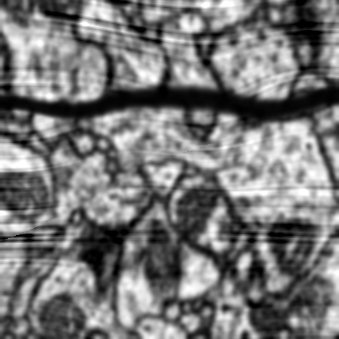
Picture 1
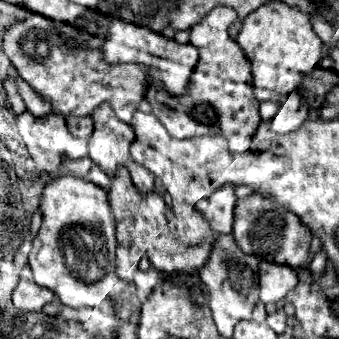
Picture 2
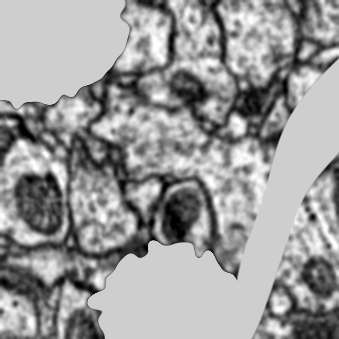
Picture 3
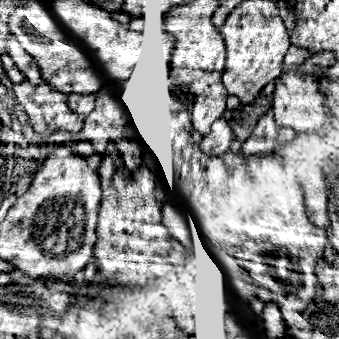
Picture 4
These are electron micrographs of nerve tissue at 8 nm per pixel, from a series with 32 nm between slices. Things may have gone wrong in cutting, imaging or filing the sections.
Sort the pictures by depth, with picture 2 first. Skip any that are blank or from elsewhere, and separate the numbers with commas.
2, 1, 4, 3

